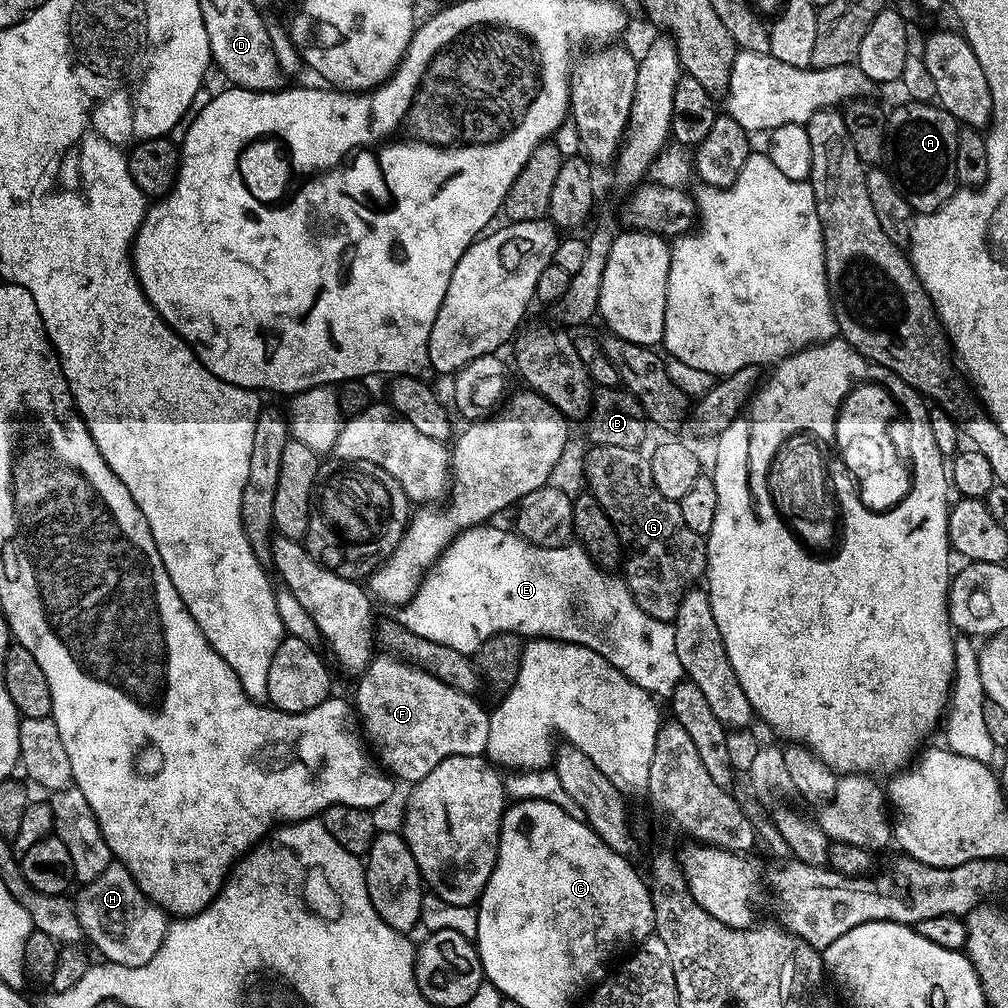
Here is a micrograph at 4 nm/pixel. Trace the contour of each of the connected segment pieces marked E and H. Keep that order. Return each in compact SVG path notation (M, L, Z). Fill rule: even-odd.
M492 522L480 524L476 528L468 528L464 532L460 532L453 538L452 545L428 569L423 582L420 583L419 590L412 595L407 604L403 605L401 612L404 613L399 613L398 616L400 623L406 625L414 634L418 634L422 638L430 638L430 642L442 642L442 646L454 646L454 650L469 654L475 654L482 646L482 642L486 642L486 638L497 636L499 632L516 632L521 638L547 638L565 640L571 644L581 644L602 654L602 658L609 660L621 674L630 678L630 682L634 682L634 686L642 686L642 690L646 690L651 696L657 698L671 697L672 691L680 685L681 680L685 679L685 675L682 662L678 660L678 645L674 642L674 630L669 621L650 618L650 614L646 614L646 610L642 610L642 606L638 606L638 602L634 602L626 581L619 575L609 574L600 565L595 564L579 543L569 542L558 548L539 548L536 544L529 544L527 540L520 539L515 531L508 529L507 532L506 529L495 528L494 525L495 523Z
M112 863L98 874L98 878L94 878L94 882L83 885L79 890L81 892L74 896L74 903L81 930L87 942L89 940L104 955L101 957L107 963L142 966L158 954L166 938L169 917L163 908L149 900L123 864Z

